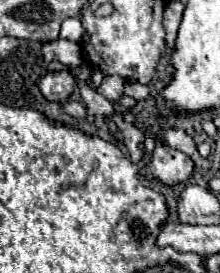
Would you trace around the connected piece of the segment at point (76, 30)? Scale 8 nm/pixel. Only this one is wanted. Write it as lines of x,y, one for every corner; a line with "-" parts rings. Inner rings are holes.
77,17
67,19
61,25
61,33
59,33
61,39
69,39
73,43
81,43
83,41
83,35
85,35
85,29
83,29
83,25
81,25
81,21

